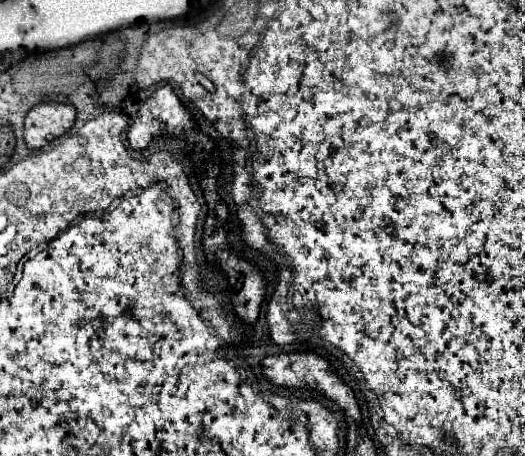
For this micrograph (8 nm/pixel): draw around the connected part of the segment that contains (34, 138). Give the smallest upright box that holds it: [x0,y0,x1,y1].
[25,104,75,150]

